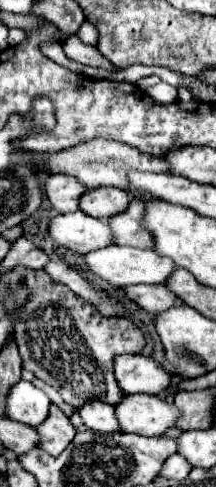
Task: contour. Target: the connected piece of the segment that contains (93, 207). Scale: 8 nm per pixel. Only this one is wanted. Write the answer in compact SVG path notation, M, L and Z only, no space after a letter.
M99 188L89 190L81 198L81 210L93 218L111 218L127 210L131 198L125 190L119 188Z

